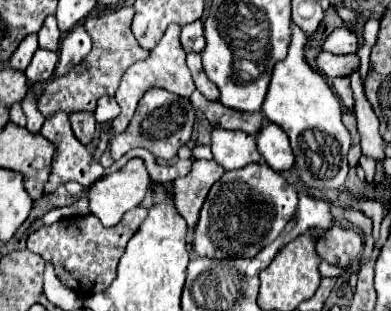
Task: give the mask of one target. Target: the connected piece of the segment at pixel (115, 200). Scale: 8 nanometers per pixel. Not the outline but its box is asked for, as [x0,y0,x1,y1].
[88,157,152,227]

